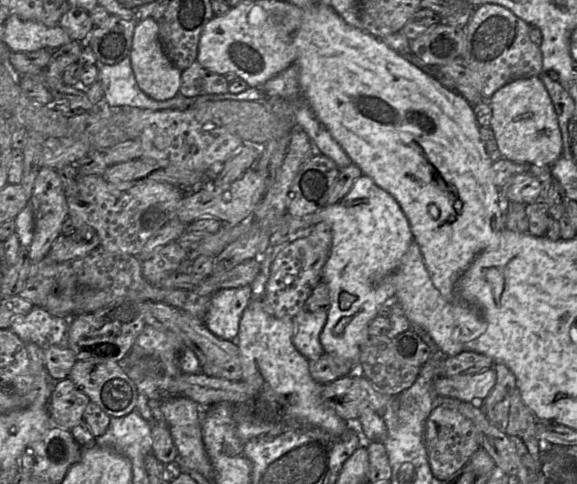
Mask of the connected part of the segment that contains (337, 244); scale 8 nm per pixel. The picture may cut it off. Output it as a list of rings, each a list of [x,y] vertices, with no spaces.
[[[365,174],[354,182],[350,191],[336,204],[325,205],[316,212],[301,217],[285,214],[279,221],[274,234],[294,234],[297,238],[305,237],[308,231],[320,222],[328,223],[332,231],[330,253],[321,275],[322,281],[329,289],[330,306],[326,312],[326,323],[320,333],[320,343],[324,353],[353,362],[352,373],[354,373],[358,371],[357,364],[361,348],[369,337],[369,323],[383,305],[392,301],[387,294],[386,283],[380,282],[399,266],[402,257],[414,240],[413,234],[407,217],[397,201]]]

